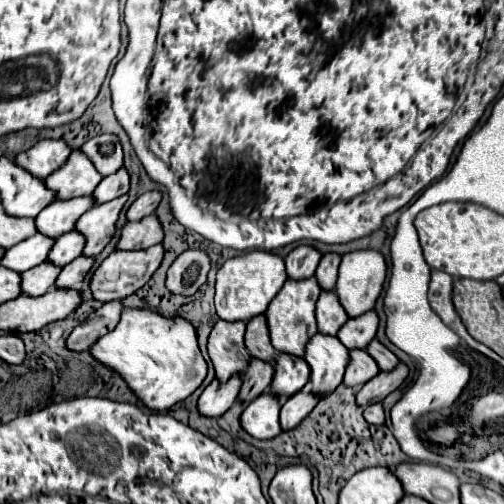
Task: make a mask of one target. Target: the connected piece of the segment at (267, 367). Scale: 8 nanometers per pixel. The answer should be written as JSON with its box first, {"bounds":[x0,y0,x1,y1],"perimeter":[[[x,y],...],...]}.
{"bounds":[239,358,273,402],"perimeter":[[[251,358],[247,372],[243,374],[243,388],[239,392],[239,400],[251,402],[261,392],[269,388],[269,382],[273,382],[273,364],[261,362],[259,358]]]}

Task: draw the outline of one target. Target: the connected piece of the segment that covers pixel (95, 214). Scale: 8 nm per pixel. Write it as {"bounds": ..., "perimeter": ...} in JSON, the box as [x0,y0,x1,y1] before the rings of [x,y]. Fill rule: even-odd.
{"bounds":[75,194,129,256],"perimeter":[[[125,194],[121,198],[97,204],[77,220],[75,228],[81,234],[85,234],[85,238],[87,238],[87,244],[83,250],[85,256],[97,256],[109,244],[109,240],[115,236],[115,224],[119,220],[119,214],[121,214],[127,198],[129,196]]]}

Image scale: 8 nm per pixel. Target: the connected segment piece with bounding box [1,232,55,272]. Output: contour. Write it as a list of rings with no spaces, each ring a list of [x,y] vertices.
[[[37,232],[35,236],[27,238],[25,242],[9,248],[9,252],[5,252],[1,266],[17,270],[17,272],[25,272],[41,262],[47,260],[49,250],[53,248],[55,238],[45,238],[45,234]]]

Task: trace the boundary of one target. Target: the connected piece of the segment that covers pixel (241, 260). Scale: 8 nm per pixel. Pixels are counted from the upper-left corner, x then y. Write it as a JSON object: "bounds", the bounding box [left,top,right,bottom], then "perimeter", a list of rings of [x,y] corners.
{"bounds":[215,250,287,322],"perimeter":[[[251,250],[247,254],[239,254],[229,258],[217,272],[217,292],[215,292],[215,306],[221,320],[235,322],[235,320],[251,320],[257,314],[263,314],[275,294],[281,290],[283,282],[287,280],[285,274],[285,260],[273,252],[265,250]]]}

